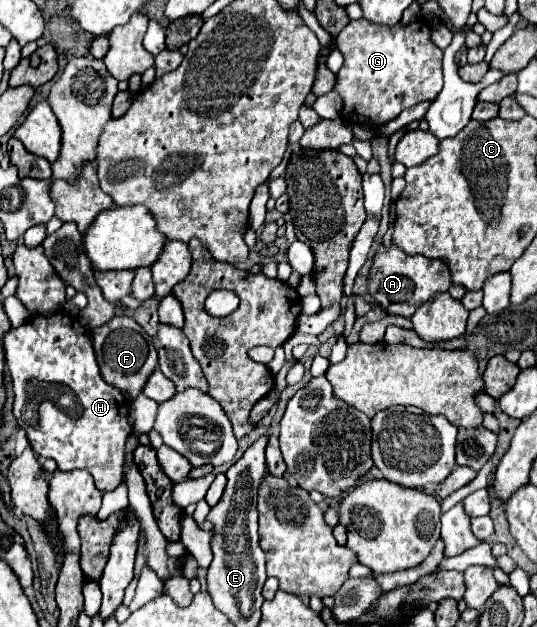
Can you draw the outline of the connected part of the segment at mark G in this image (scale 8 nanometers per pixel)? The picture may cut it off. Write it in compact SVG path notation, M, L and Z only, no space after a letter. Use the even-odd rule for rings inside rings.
M417 18L407 26L395 24L389 29L369 20L353 20L335 36L335 46L345 56L335 90L343 98L341 116L347 124L381 126L399 116L401 110L423 100L435 100L437 92L441 92L443 50L431 42L431 24L425 18Z

